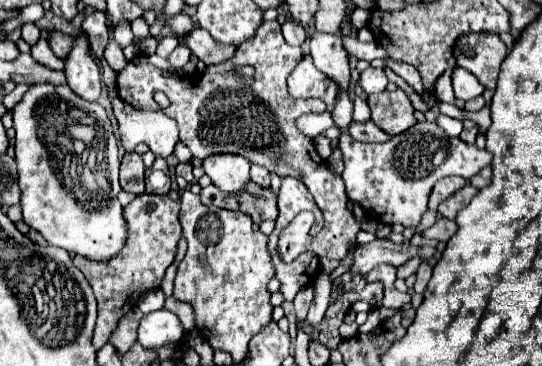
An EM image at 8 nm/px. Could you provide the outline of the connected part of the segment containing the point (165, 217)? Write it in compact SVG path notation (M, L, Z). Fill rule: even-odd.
M155 194L137 196L129 206L125 206L129 238L127 238L127 244L123 246L123 252L119 252L119 256L111 258L107 264L95 264L95 262L83 260L81 256L75 256L73 264L89 280L99 304L99 316L97 316L97 326L93 334L93 346L97 350L107 344L111 332L117 328L117 322L131 308L135 308L135 304L139 302L139 296L143 292L149 292L151 288L159 288L165 276L165 270L175 262L177 244L181 240L179 208L181 204L171 200L169 196L155 196Z

